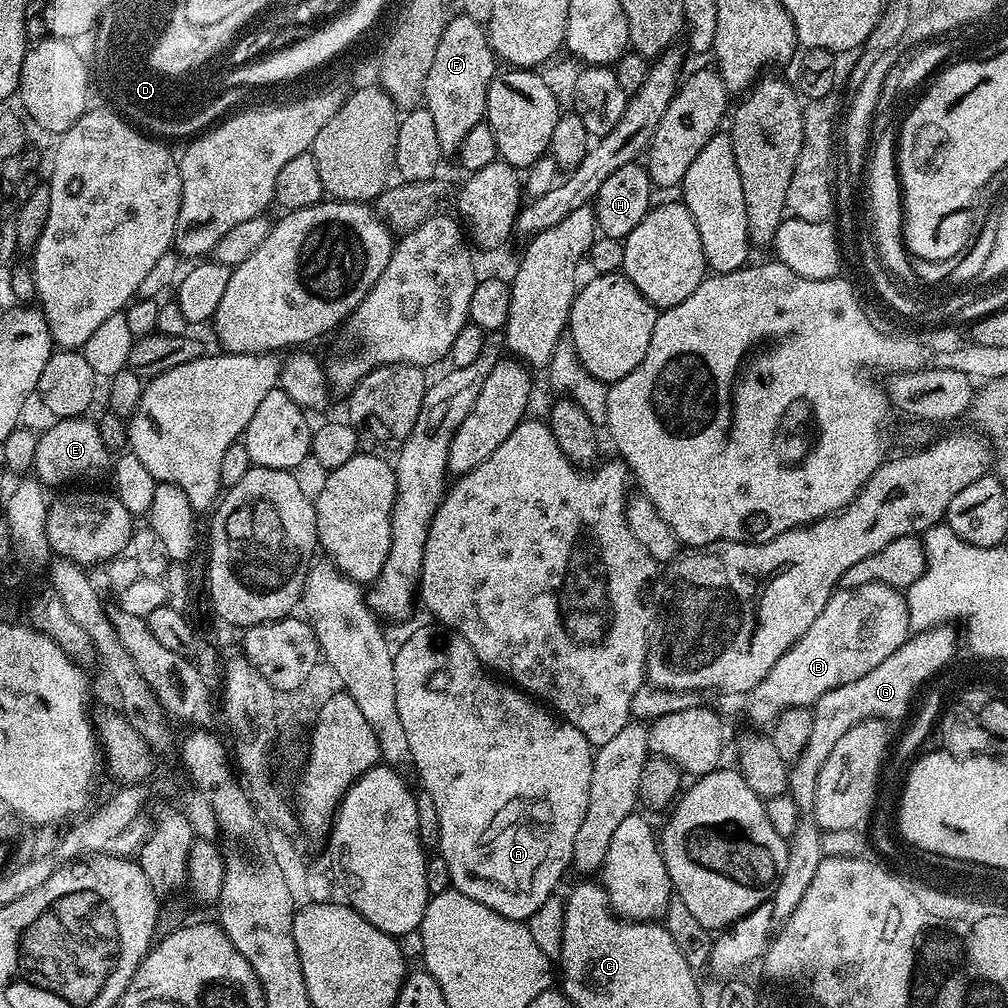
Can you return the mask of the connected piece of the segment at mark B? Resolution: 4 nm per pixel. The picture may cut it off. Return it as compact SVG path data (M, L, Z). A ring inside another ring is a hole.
M885 584L840 588L822 606L822 614L814 618L810 630L747 693L749 718L756 724L771 726L787 708L811 709L822 694L870 674L874 666L901 648L909 635L908 601L903 591Z

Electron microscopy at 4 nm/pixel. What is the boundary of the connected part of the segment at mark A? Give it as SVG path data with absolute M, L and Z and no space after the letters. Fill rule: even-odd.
M435 627L420 628L417 632L410 633L401 642L400 648L398 644L394 652L394 698L398 702L398 718L402 718L402 730L406 730L406 742L410 742L410 764L411 767L416 767L416 772L424 783L421 784L423 791L428 792L430 798L434 798L434 806L438 806L438 852L444 856L449 866L451 887L466 894L466 898L474 898L474 902L482 902L482 906L490 906L490 910L506 918L524 922L534 914L534 910L538 910L538 906L542 906L542 902L553 896L564 871L572 868L574 838L582 826L582 817L586 815L586 802L590 799L590 770L594 748L574 725L553 714L543 703L537 702L531 695L525 694L511 683L501 682L495 675L486 674L484 665L480 663L474 650L470 650L470 642L466 642L466 638L462 638L451 628Z

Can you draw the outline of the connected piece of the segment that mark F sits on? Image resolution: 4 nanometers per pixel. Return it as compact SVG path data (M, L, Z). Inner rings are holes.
M463 14L453 15L442 30L434 62L430 62L422 101L423 107L428 108L434 117L441 153L459 153L462 138L485 119L488 83L497 71L498 60L489 44L485 25Z

